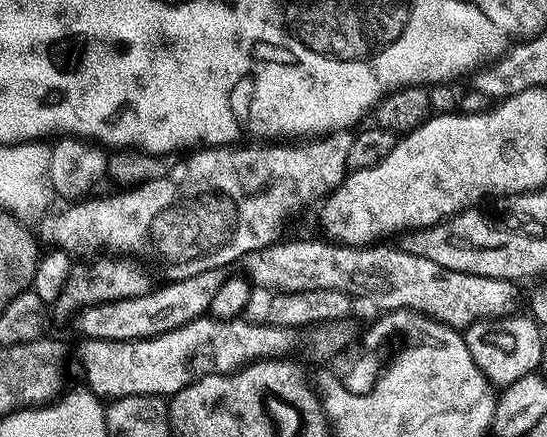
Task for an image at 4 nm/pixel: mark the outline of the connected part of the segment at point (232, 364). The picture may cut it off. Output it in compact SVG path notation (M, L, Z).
M200 317L192 323L178 327L175 331L156 335L152 338L140 338L138 341L96 341L83 340L78 349L82 360L82 369L86 372L89 392L99 399L113 399L128 395L173 396L184 387L208 374L228 374L254 361L283 360L286 356L282 349L292 341L292 329L282 328L260 321L252 323L245 318L236 320L216 320Z

